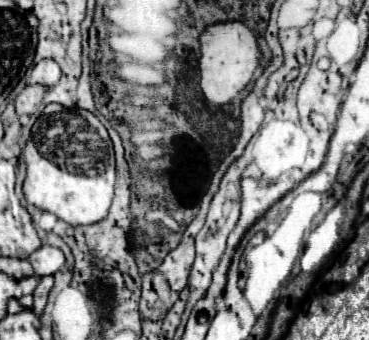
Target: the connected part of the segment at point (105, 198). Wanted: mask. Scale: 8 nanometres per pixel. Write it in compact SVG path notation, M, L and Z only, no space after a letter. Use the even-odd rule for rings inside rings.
M49 105L33 125L31 139L23 149L23 159L27 163L27 177L23 181L27 203L57 215L69 225L91 225L107 217L115 185L115 153L105 125L93 113L85 109L63 109Z

